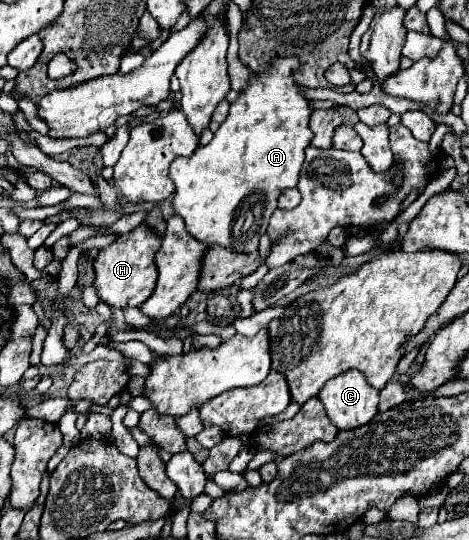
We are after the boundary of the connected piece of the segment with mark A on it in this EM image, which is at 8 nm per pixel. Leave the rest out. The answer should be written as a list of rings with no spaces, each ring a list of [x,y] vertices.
[[[284,57],[284,59],[274,61],[270,73],[262,73],[262,75],[252,77],[252,79],[250,79],[250,87],[246,87],[246,89],[242,91],[242,95],[230,105],[230,113],[228,113],[226,121],[220,125],[220,129],[214,133],[212,141],[210,141],[208,145],[204,145],[204,147],[198,147],[192,157],[188,157],[188,159],[186,159],[186,157],[178,157],[178,159],[172,163],[172,167],[170,167],[170,179],[174,181],[174,187],[176,187],[174,197],[172,197],[172,207],[174,207],[174,213],[184,219],[186,231],[188,231],[194,239],[198,239],[198,241],[202,241],[202,243],[206,243],[206,245],[220,245],[220,247],[224,247],[224,249],[232,249],[234,253],[254,253],[254,251],[258,251],[258,241],[260,241],[260,237],[266,233],[268,219],[270,219],[270,215],[272,215],[274,209],[276,209],[276,199],[278,199],[278,195],[282,193],[282,189],[296,187],[298,175],[300,175],[300,169],[302,169],[302,161],[304,161],[304,149],[310,145],[310,139],[312,139],[312,131],[310,131],[310,127],[308,127],[308,117],[310,117],[312,111],[310,111],[310,107],[308,107],[308,99],[306,99],[304,95],[300,95],[298,85],[296,85],[294,79],[292,79],[292,71],[294,71],[296,67],[298,67],[298,61],[294,61],[294,57]]]

